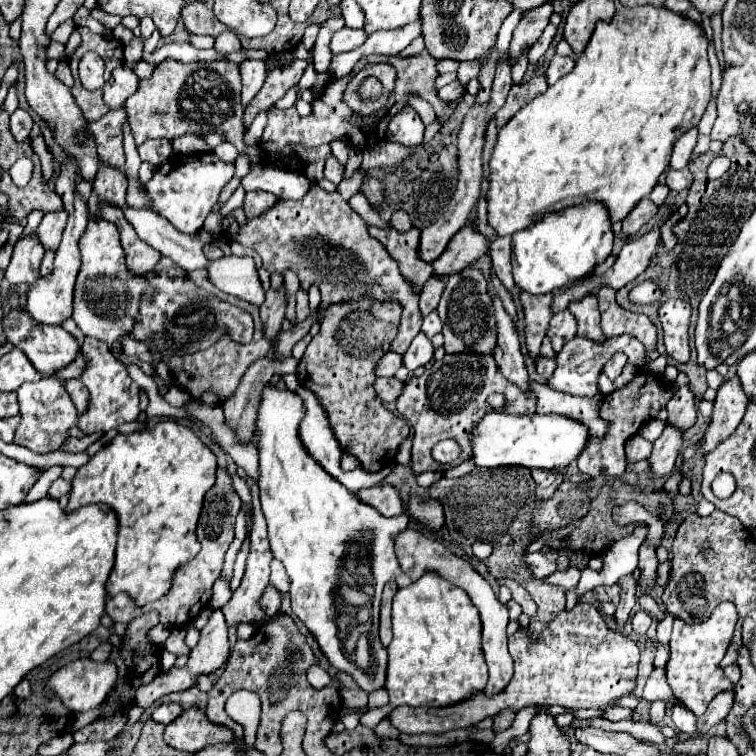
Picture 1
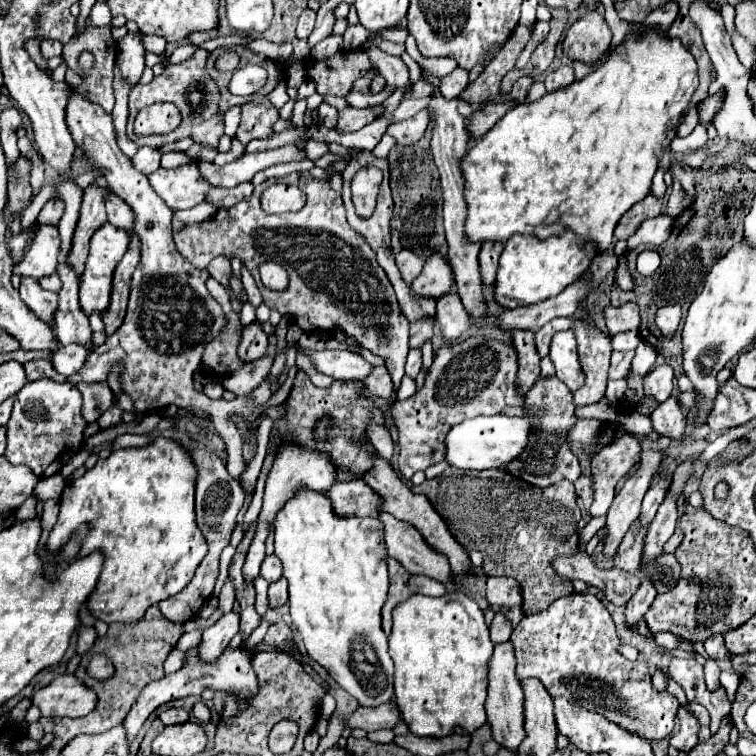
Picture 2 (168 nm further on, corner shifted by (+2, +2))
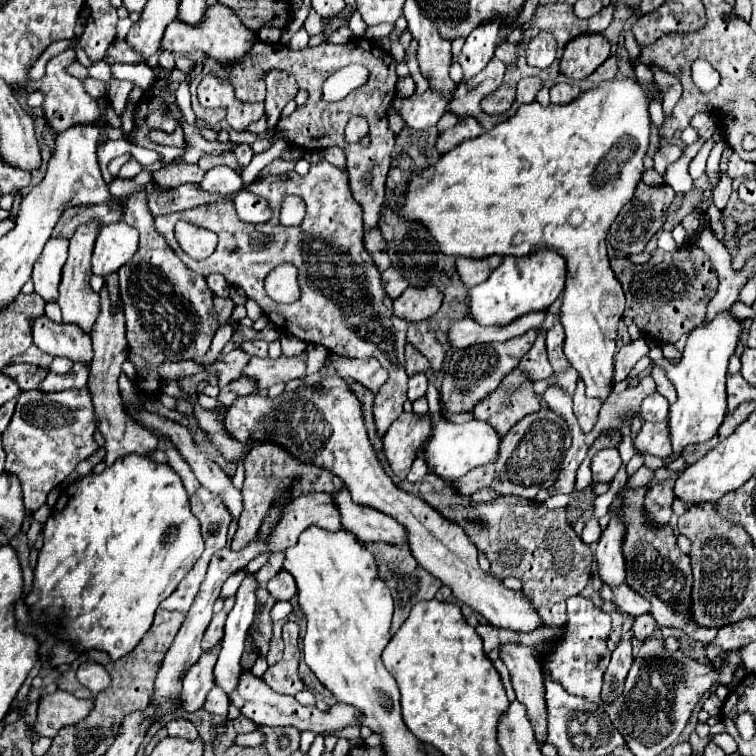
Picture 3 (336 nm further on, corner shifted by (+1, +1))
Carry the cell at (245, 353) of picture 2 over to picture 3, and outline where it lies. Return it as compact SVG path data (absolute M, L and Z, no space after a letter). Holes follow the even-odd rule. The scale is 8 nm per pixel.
M238 347L236 351L228 353L222 361L218 361L214 367L210 367L210 373L218 375L220 387L226 387L226 383L230 383L232 379L238 379L242 375L248 361L250 361L250 355Z

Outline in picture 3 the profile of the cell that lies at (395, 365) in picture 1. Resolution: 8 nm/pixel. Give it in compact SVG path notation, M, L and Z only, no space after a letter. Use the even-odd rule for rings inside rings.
M282 353L278 359L252 357L242 375L256 379L258 389L268 389L274 383L288 383L290 379L306 375L306 355L298 353L288 357Z

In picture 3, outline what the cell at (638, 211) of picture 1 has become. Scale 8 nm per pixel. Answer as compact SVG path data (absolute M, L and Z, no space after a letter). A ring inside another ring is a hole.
M640 183L636 187L636 195L630 203L624 205L624 209L620 211L620 215L616 217L616 221L610 227L610 243L614 249L624 251L624 253L642 253L646 243L652 239L652 235L656 231L662 229L664 221L666 221L666 209L674 199L674 189L670 185L660 185L660 187L652 187L646 183Z

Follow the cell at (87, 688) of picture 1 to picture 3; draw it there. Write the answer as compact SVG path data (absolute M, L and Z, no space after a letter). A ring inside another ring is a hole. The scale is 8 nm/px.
M54 691L40 701L38 719L32 731L38 731L42 737L54 737L60 727L80 723L94 707L92 699L76 699L68 691Z

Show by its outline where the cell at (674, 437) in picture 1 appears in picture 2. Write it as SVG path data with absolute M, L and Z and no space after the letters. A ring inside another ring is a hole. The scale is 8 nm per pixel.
M643 452L641 468L627 478L623 488L615 494L615 500L607 512L607 534L603 538L603 554L613 560L617 556L617 548L629 530L629 526L641 514L641 500L649 490L653 478L657 478L661 468L661 452Z

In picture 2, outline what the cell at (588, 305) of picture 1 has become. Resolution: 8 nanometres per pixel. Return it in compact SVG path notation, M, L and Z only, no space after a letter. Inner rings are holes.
M577 320L573 326L577 338L577 354L585 374L585 386L573 392L575 406L587 406L603 400L607 388L607 368L611 358L609 338L587 320Z

